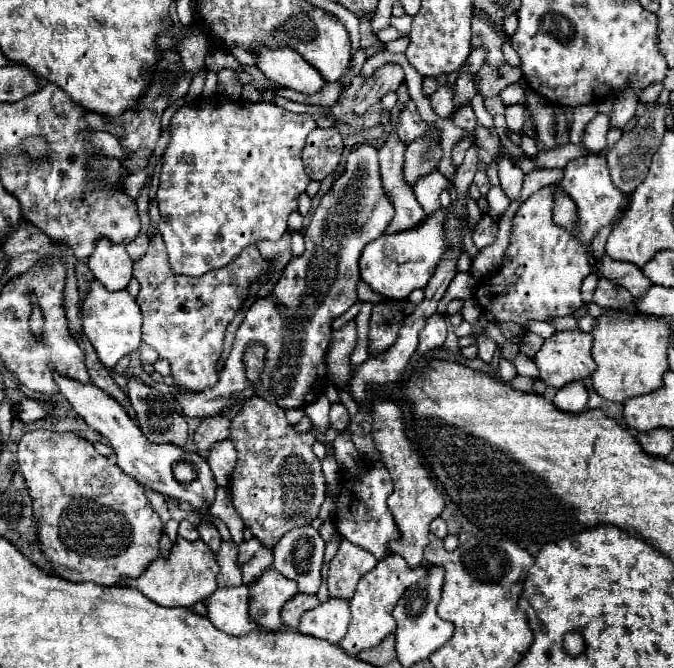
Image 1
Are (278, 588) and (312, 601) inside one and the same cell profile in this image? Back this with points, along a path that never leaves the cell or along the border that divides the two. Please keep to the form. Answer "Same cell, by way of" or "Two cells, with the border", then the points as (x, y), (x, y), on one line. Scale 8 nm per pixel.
Two cells, with the border (285, 629), (283, 619), (281, 618), (281, 612), (283, 611), (284, 605), (290, 599), (292, 599), (294, 595), (297, 595), (299, 592)

